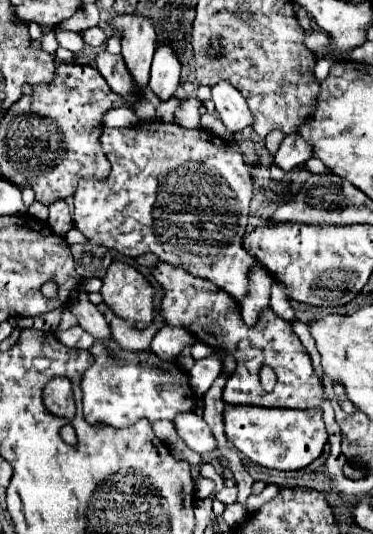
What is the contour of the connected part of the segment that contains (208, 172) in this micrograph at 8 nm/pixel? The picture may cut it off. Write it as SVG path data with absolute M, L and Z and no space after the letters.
M151 122L147 124L149 128L103 128L103 136L101 136L101 144L103 144L103 152L107 154L109 162L111 162L111 174L105 180L81 180L81 184L77 186L75 192L75 210L73 210L73 222L75 228L79 228L89 240L93 240L95 244L103 244L105 248L113 248L125 256L141 256L141 254L155 254L159 256L163 262L167 264L177 264L181 268L185 268L185 272L193 272L193 276L205 276L205 280L213 280L213 284L217 284L219 288L225 288L225 292L229 292L229 296L233 296L237 302L241 302L247 296L247 288L249 288L249 272L259 266L257 258L243 248L241 240L245 236L245 228L247 228L247 214L249 214L249 202L251 202L251 174L249 168L241 156L241 152L237 152L231 144L225 144L223 138L207 132L207 130L185 130L179 124L167 124L167 122Z

